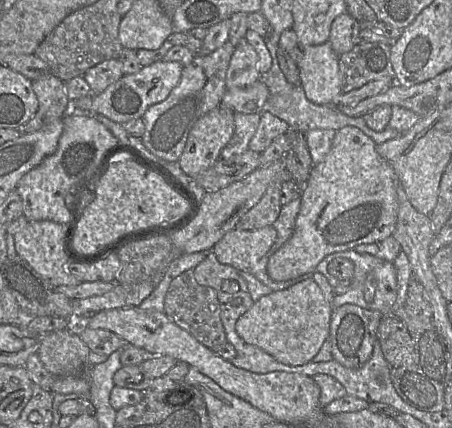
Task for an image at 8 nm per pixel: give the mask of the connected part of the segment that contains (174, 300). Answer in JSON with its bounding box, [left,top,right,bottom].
[164,269,227,349]

